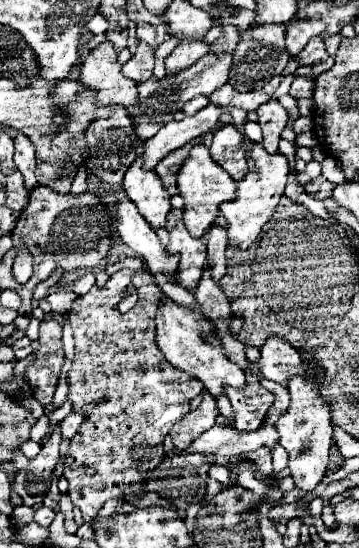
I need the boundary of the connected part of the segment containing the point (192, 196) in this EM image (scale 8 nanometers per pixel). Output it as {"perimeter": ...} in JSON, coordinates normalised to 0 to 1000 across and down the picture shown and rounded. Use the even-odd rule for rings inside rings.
{"perimeter":[[[546,263],[529,277],[529,288],[507,299],[501,318],[496,318],[496,347],[501,358],[513,361],[513,409],[524,416],[524,423],[540,434],[563,434],[568,423],[585,416],[585,409],[596,405],[596,398],[613,391],[607,376],[618,369],[641,369],[652,365],[652,350],[657,350],[657,332],[646,328],[646,321],[618,310],[579,281],[579,270],[568,263]]]}

